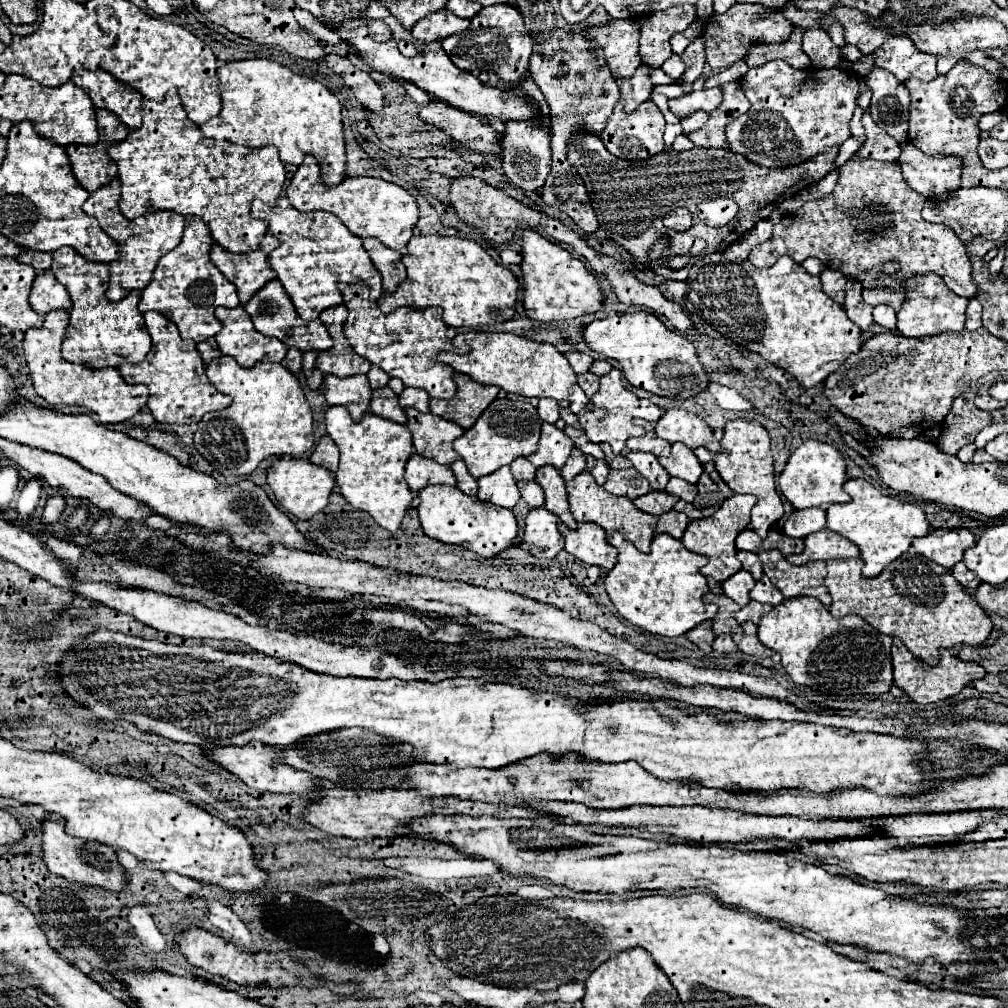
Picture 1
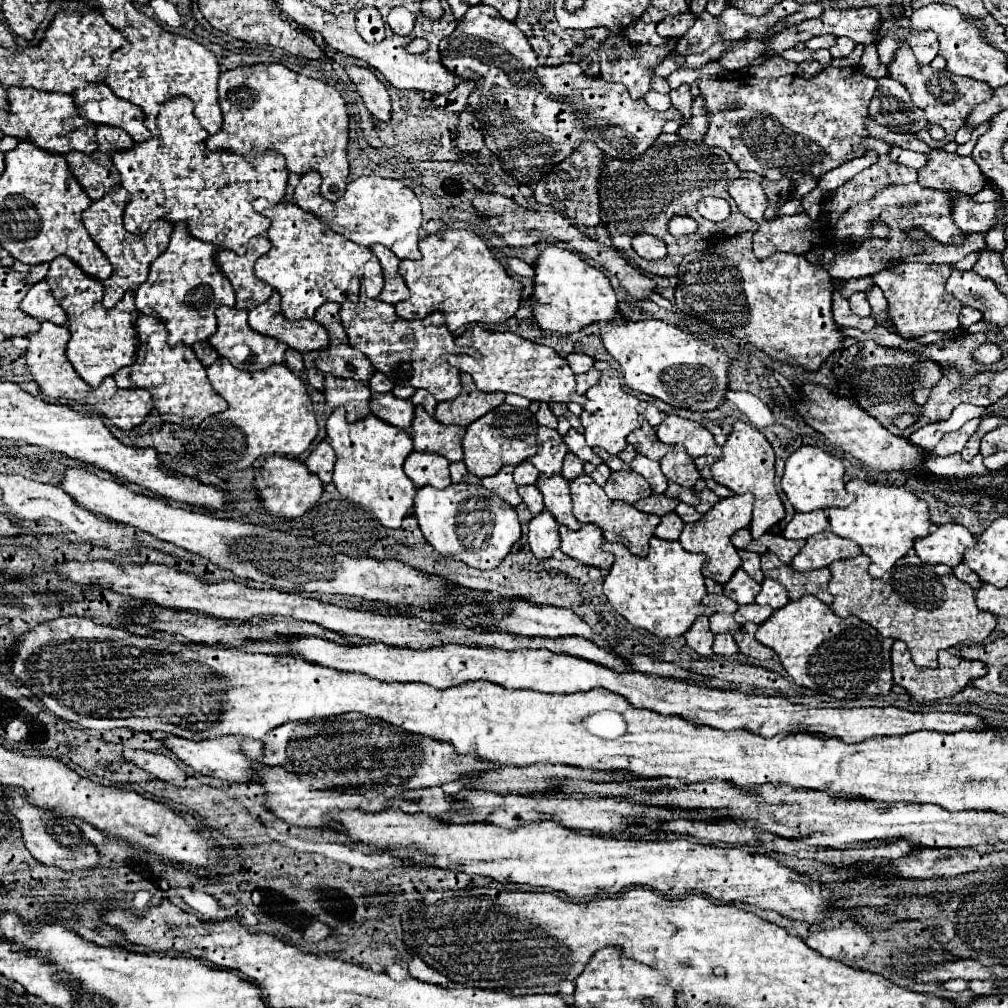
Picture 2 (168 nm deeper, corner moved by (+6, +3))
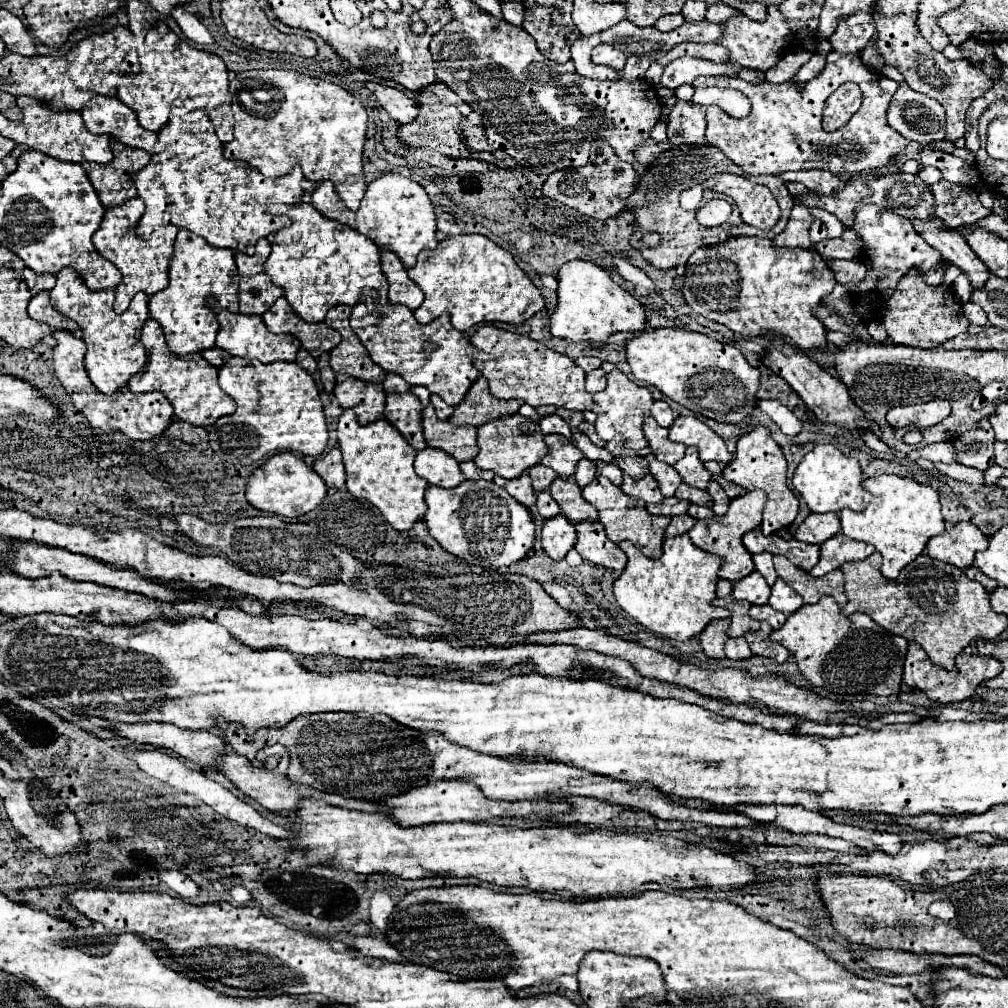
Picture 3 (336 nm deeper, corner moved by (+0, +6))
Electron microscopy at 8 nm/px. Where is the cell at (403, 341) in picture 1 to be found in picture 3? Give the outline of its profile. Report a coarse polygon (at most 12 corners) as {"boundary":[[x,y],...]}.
{"boundary":[[361,310],[375,364],[457,406],[479,376],[449,314],[405,328]]}

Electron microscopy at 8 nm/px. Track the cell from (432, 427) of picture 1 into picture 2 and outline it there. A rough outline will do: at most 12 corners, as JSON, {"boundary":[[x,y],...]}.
{"boundary":[[415,407],[417,451],[463,459],[465,429],[443,425]]}

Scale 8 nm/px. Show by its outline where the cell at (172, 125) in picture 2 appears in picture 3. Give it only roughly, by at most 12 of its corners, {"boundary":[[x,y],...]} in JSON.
{"boundary":[[175,108],[133,174],[135,234],[175,224],[251,254],[291,226],[301,166],[223,158],[205,110]]}

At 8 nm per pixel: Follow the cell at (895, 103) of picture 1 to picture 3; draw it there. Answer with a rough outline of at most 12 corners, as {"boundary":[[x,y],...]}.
{"boundary":[[901,82],[887,120],[907,140],[945,136],[939,102]]}

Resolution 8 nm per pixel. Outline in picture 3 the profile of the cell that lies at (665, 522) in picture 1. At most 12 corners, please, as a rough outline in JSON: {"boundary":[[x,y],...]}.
{"boundary":[[689,514],[673,516],[665,536],[681,536],[697,520]]}

